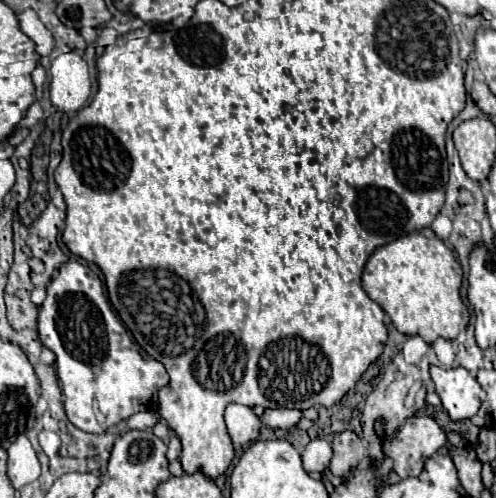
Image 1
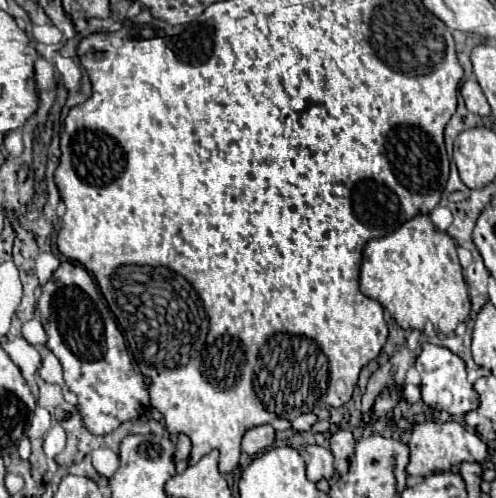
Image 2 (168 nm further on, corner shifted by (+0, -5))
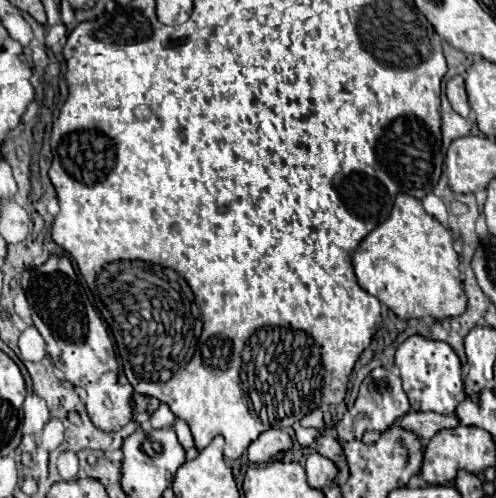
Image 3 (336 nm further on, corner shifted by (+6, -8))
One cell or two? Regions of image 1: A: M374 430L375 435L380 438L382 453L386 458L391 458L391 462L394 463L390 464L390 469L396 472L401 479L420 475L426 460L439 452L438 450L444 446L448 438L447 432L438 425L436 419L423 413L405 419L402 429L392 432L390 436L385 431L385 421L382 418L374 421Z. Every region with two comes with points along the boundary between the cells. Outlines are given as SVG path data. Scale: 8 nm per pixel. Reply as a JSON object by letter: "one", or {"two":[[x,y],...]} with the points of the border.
{"A":"one"}

